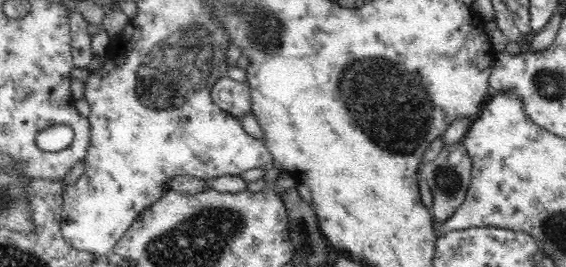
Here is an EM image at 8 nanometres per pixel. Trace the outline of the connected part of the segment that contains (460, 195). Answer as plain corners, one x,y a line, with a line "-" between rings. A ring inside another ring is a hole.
463,141
446,144
436,160
421,162
419,172
432,191
433,203
430,211
436,221
441,223
449,219
464,204
471,185
471,170
472,161

